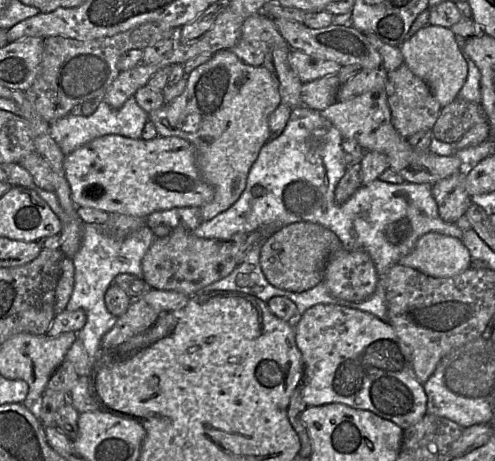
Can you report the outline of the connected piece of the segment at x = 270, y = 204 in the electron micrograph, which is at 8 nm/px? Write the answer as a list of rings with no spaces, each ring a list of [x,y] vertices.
[[[309,107],[292,109],[284,131],[279,136],[271,137],[261,148],[239,199],[211,220],[202,222],[193,233],[206,239],[229,239],[237,233],[250,233],[261,226],[276,226],[278,231],[295,222],[317,223],[335,233],[342,248],[369,254],[378,275],[374,293],[363,301],[352,302],[332,296],[324,281],[300,293],[276,288],[268,282],[260,267],[260,250],[263,244],[254,246],[245,261],[228,276],[199,292],[240,292],[266,303],[275,296],[287,297],[296,304],[297,317],[316,304],[339,304],[371,313],[383,322],[388,322],[387,271],[414,249],[422,235],[437,232],[461,239],[464,231],[455,223],[445,222],[440,218],[431,184],[392,184],[376,179],[368,185],[361,185],[345,203],[338,204],[335,201],[335,189],[346,169],[341,147],[343,139],[339,129],[320,111]]]

